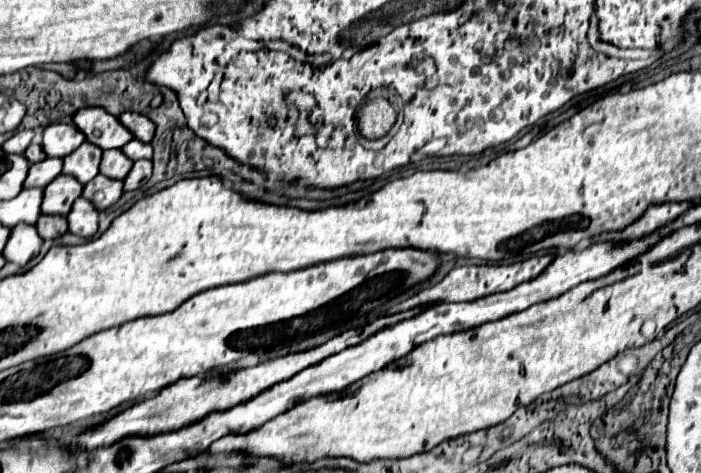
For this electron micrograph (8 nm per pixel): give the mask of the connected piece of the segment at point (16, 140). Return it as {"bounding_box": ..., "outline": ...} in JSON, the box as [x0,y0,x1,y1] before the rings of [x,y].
{"bounding_box":[1,129,33,153],"outline":[[[21,129],[9,141],[5,141],[1,149],[5,153],[25,153],[25,149],[31,143],[31,139],[33,139],[33,131],[31,129]]]}

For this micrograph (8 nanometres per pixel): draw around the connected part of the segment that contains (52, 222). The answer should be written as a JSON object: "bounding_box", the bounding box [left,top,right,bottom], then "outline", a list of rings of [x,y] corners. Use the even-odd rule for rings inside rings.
{"bounding_box":[35,215,67,239],"outline":[[[41,215],[35,227],[43,239],[55,239],[67,231],[67,219],[63,215]]]}

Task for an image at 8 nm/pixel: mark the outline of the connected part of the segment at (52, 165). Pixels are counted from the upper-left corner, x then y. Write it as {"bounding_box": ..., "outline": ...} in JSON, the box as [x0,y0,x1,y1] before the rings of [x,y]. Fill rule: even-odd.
{"bounding_box":[23,159,61,187],"outline":[[[45,159],[29,167],[29,175],[23,183],[23,187],[47,187],[57,175],[61,173],[61,159]]]}

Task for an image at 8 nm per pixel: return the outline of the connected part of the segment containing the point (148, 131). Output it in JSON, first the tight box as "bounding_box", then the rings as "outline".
{"bounding_box":[119,113,155,143],"outline":[[[121,113],[119,115],[119,121],[127,127],[127,129],[131,129],[131,133],[133,133],[133,137],[137,137],[139,141],[143,141],[143,143],[149,143],[151,139],[153,139],[153,133],[155,133],[155,125],[145,117],[145,115],[141,115],[141,113]]]}

